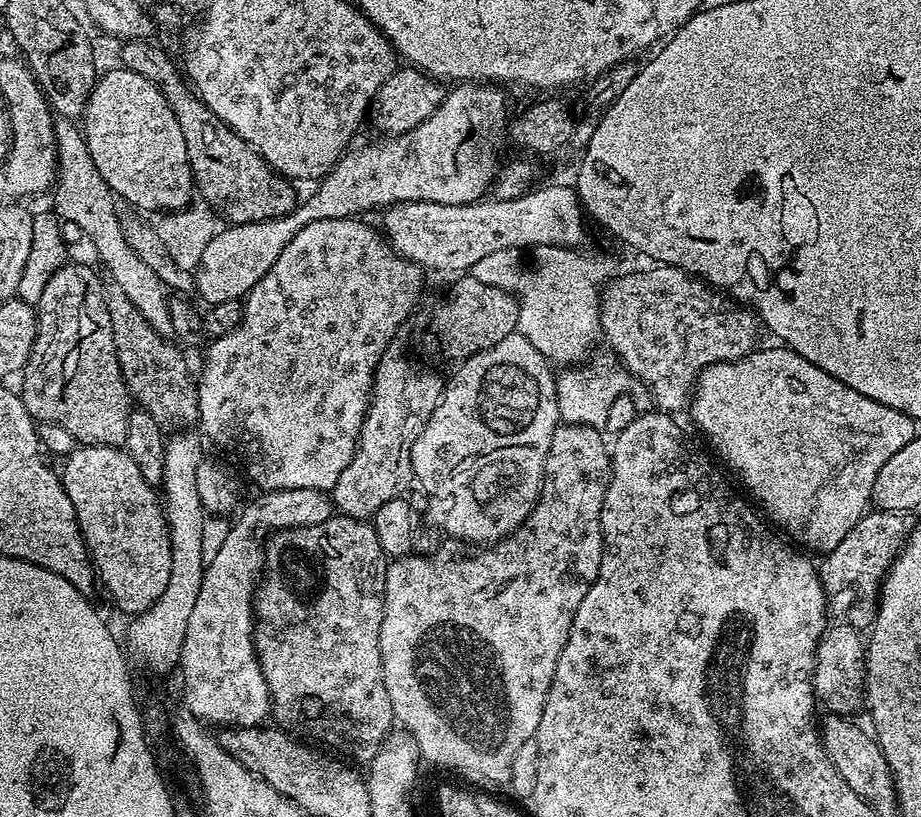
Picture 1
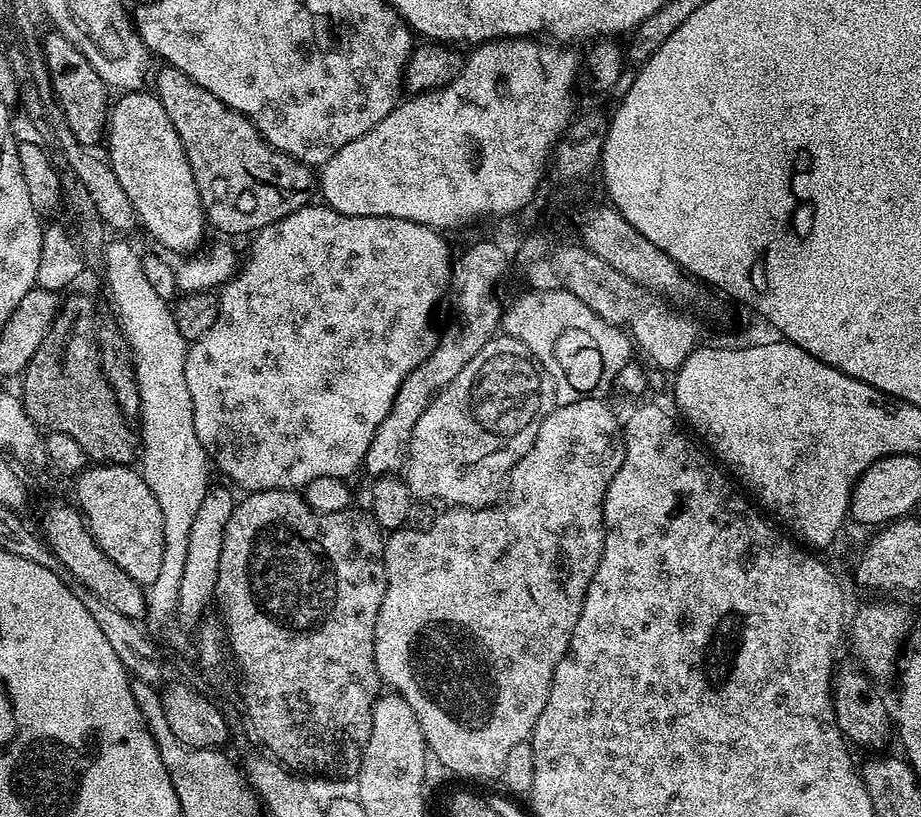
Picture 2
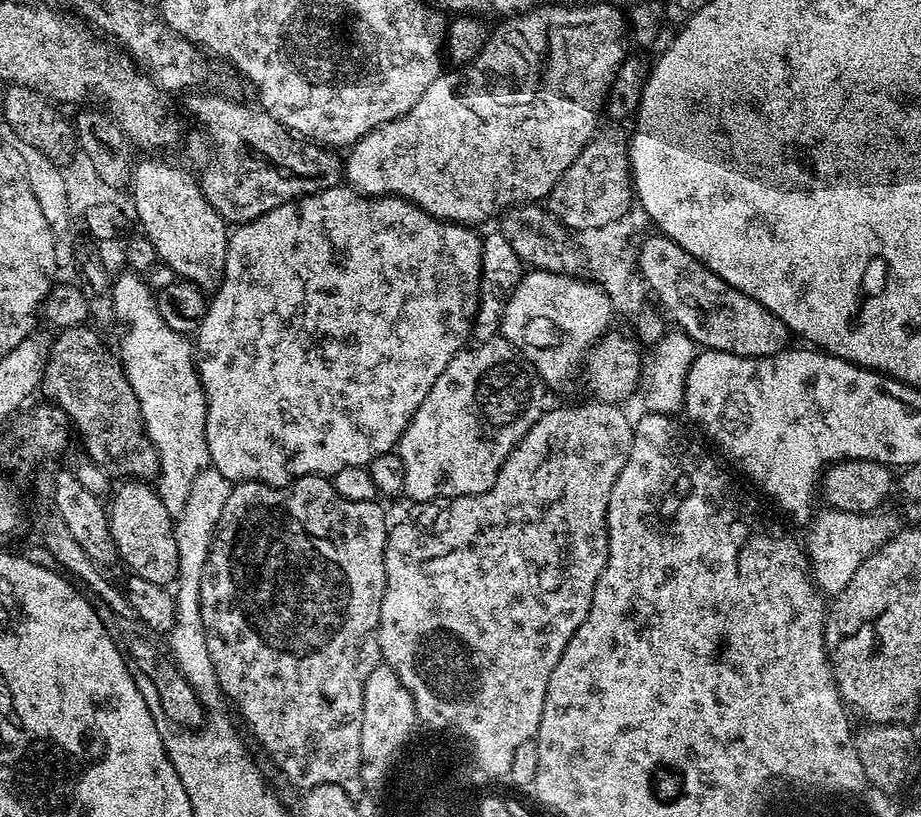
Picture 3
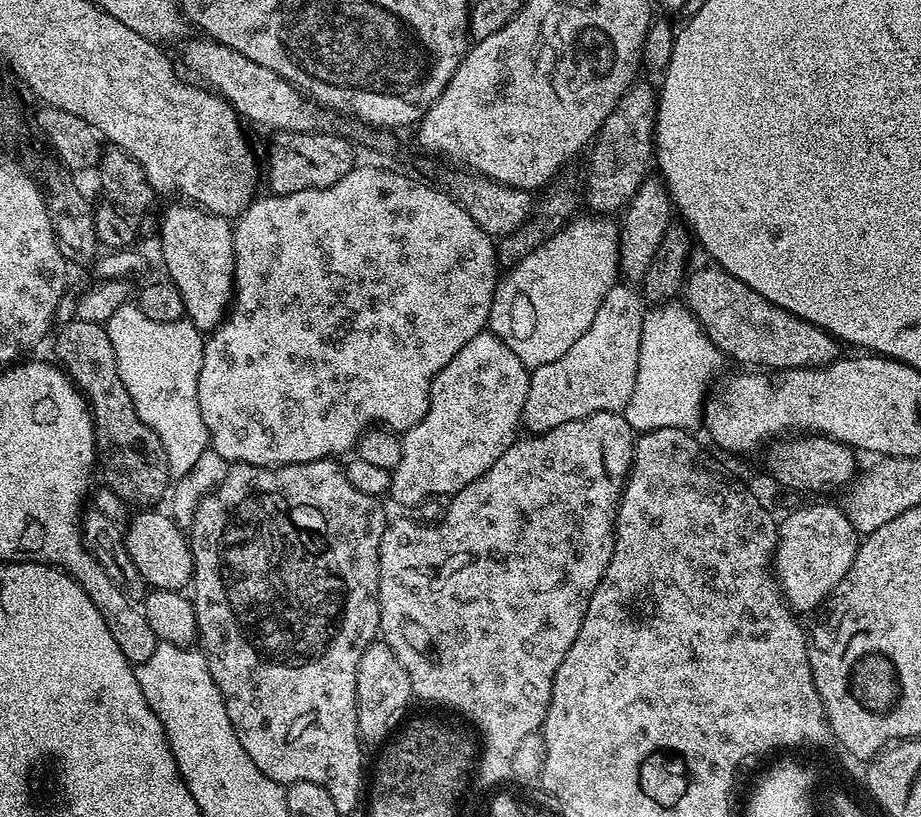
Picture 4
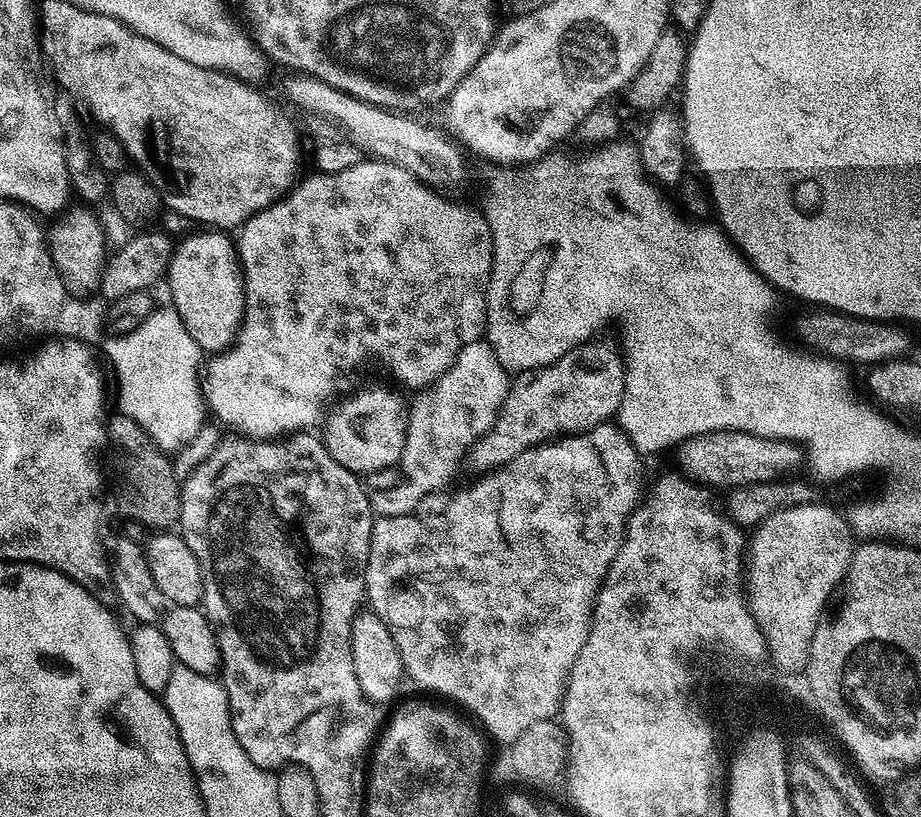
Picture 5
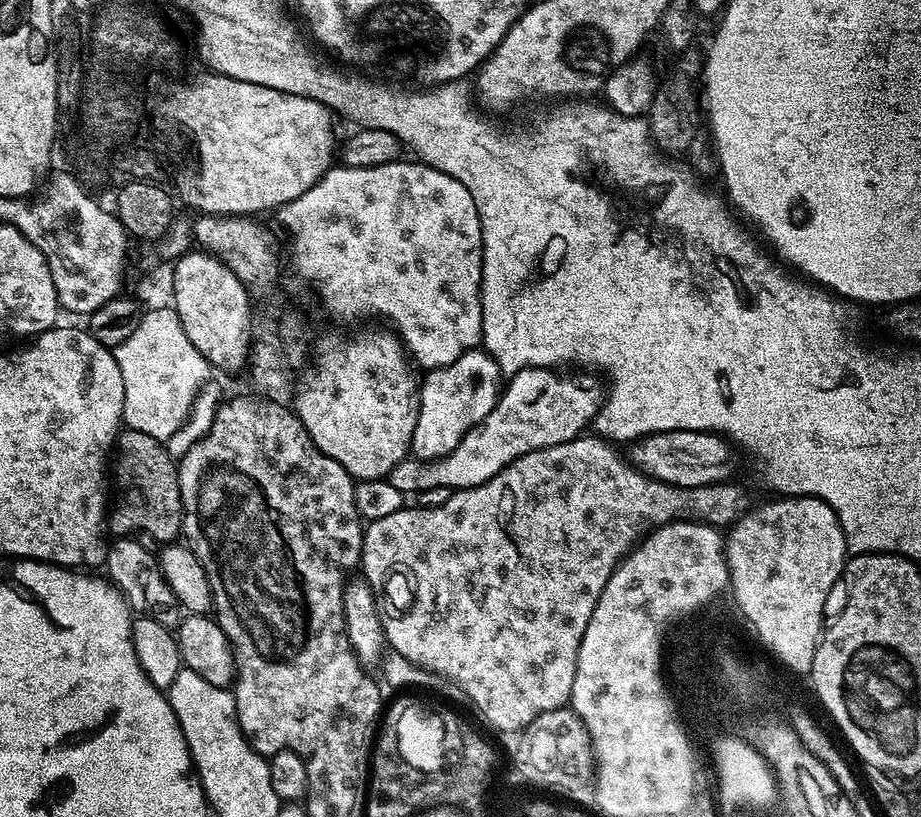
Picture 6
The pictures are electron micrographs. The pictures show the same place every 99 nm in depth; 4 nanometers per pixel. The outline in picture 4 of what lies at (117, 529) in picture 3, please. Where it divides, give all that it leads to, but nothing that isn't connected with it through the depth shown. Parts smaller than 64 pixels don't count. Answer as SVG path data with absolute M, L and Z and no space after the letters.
M140 510L126 524L124 544L141 581L153 589L171 592L187 589L192 583L192 546L185 529L179 528L167 511Z

